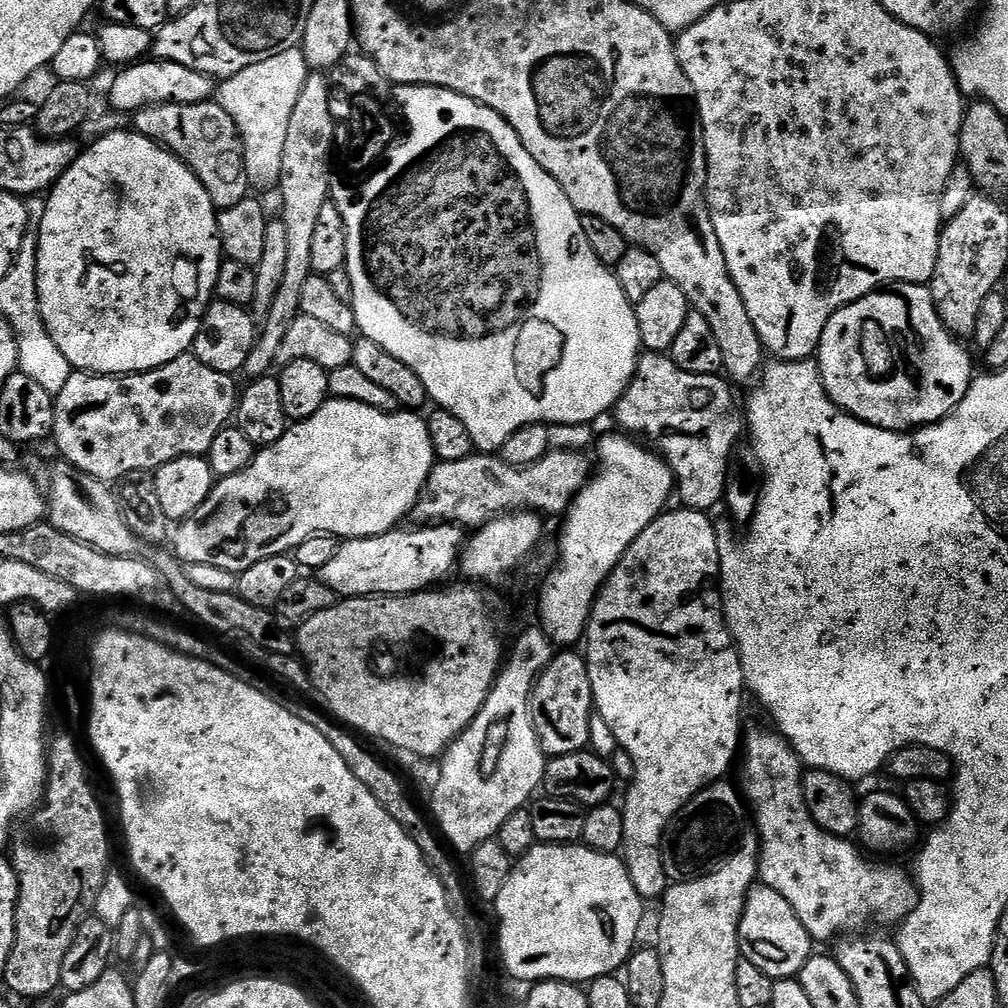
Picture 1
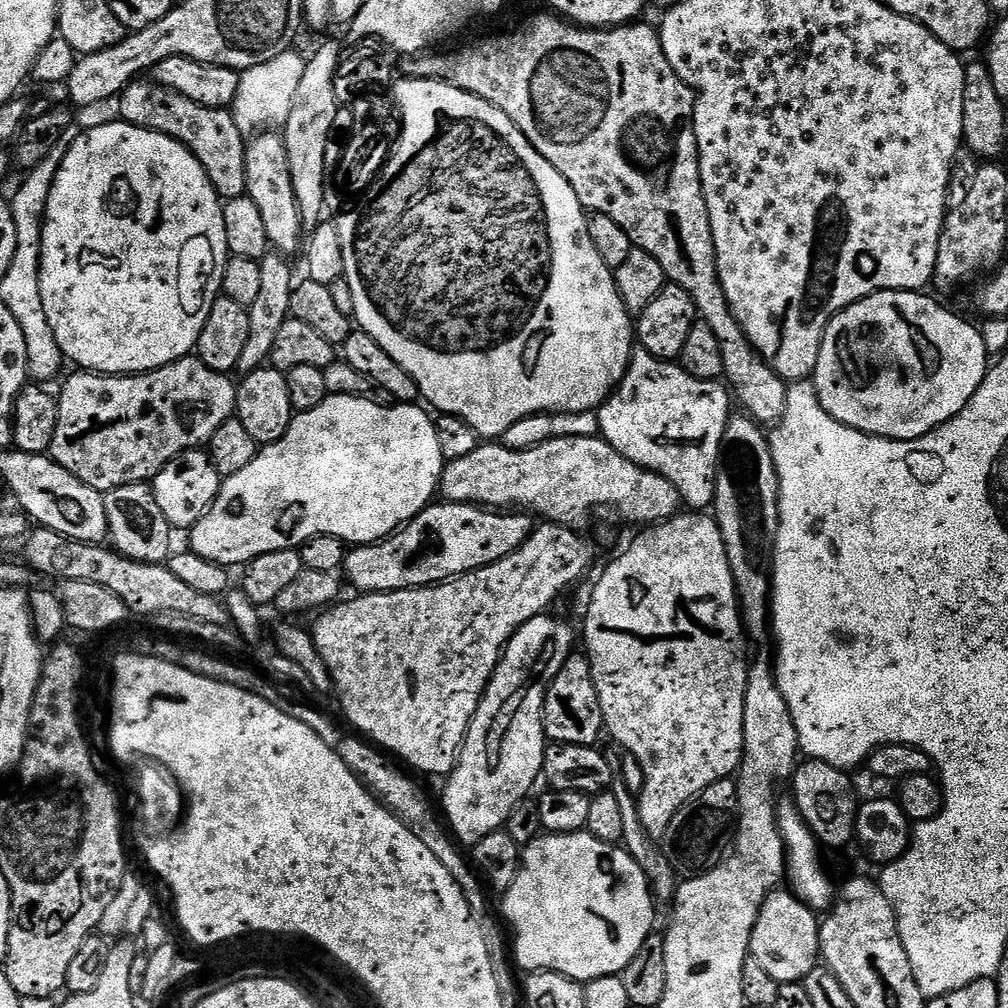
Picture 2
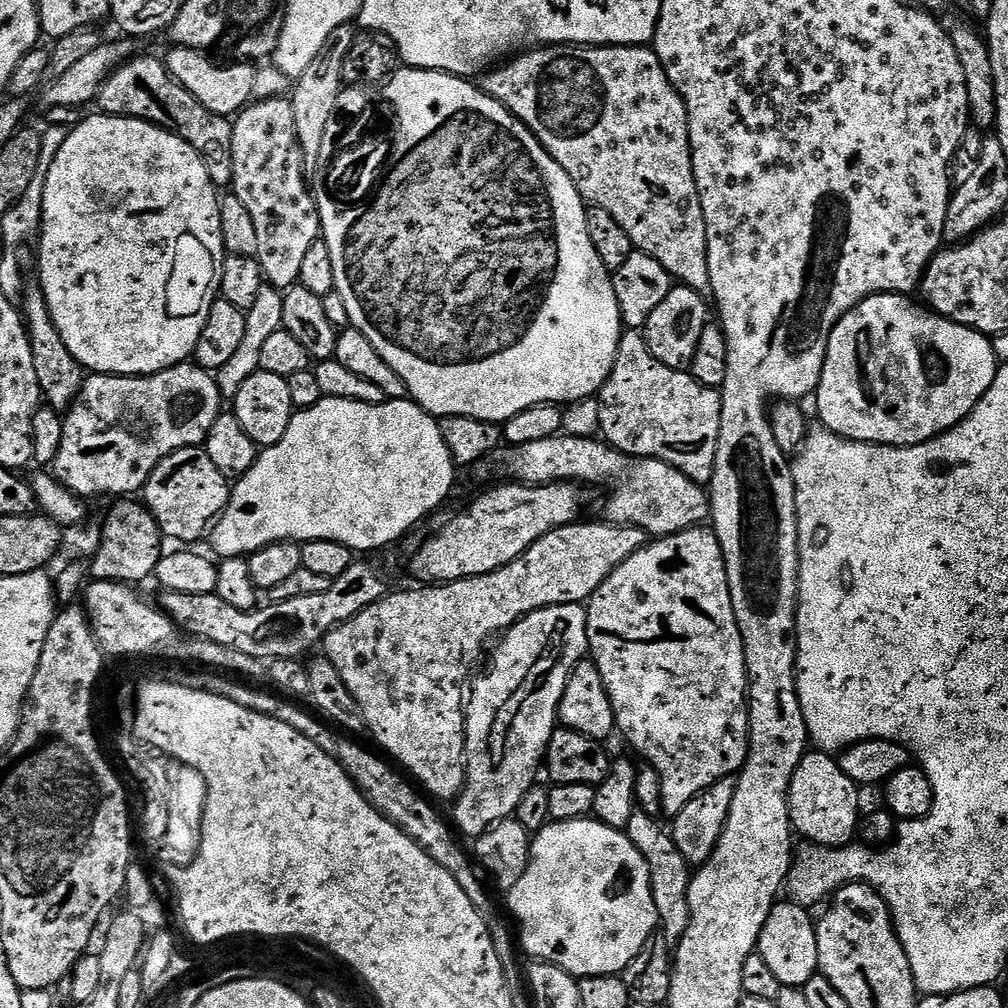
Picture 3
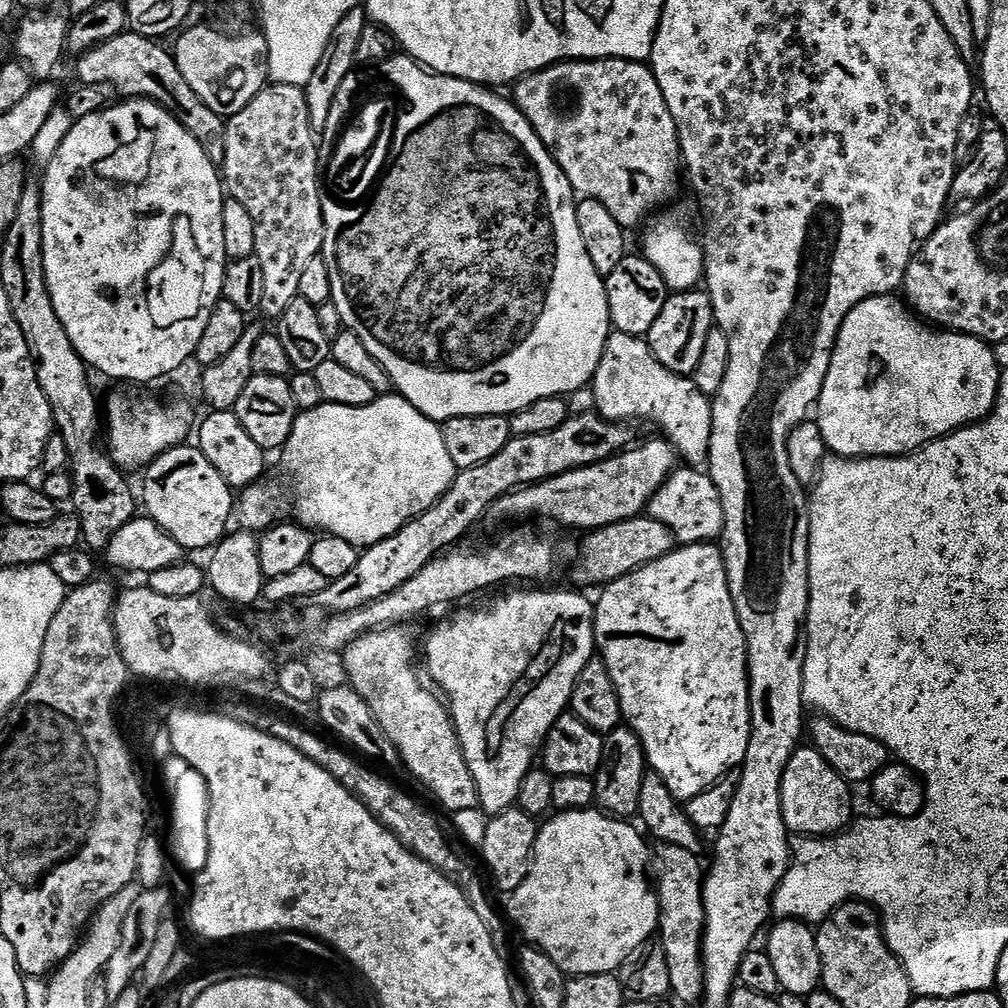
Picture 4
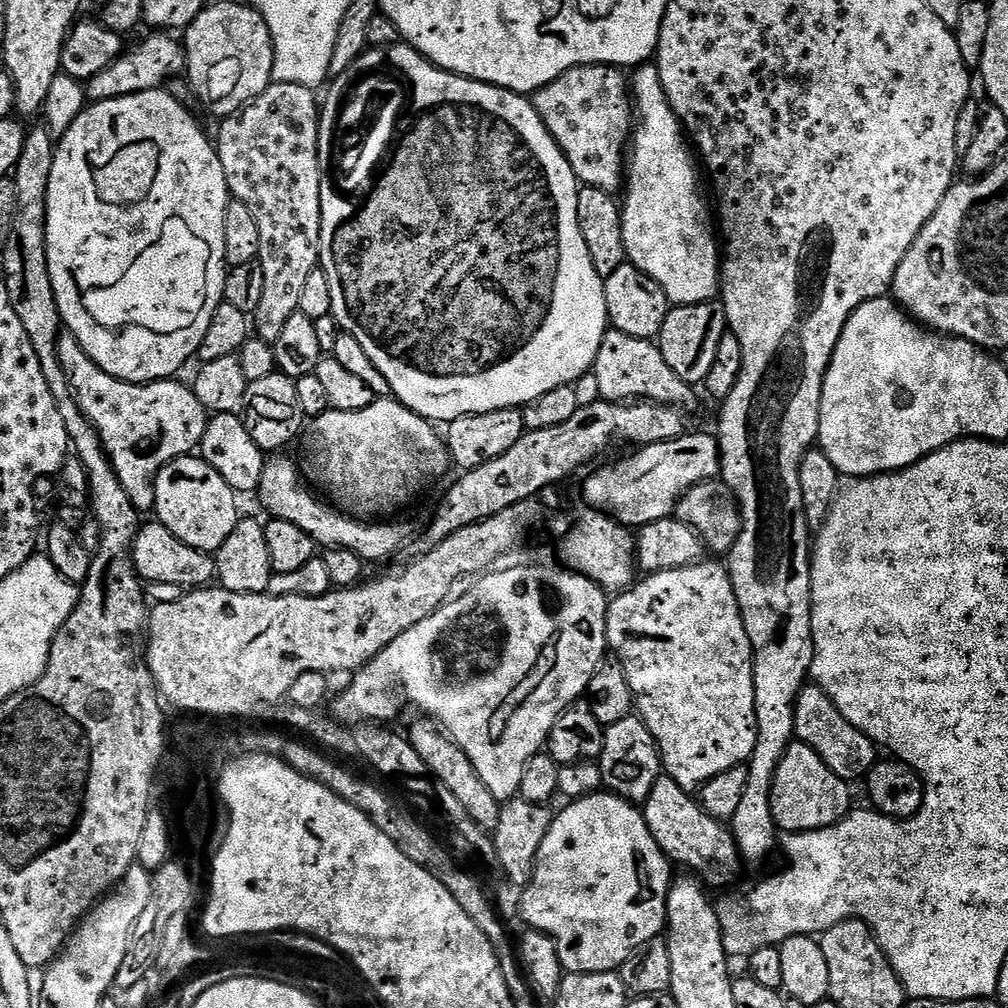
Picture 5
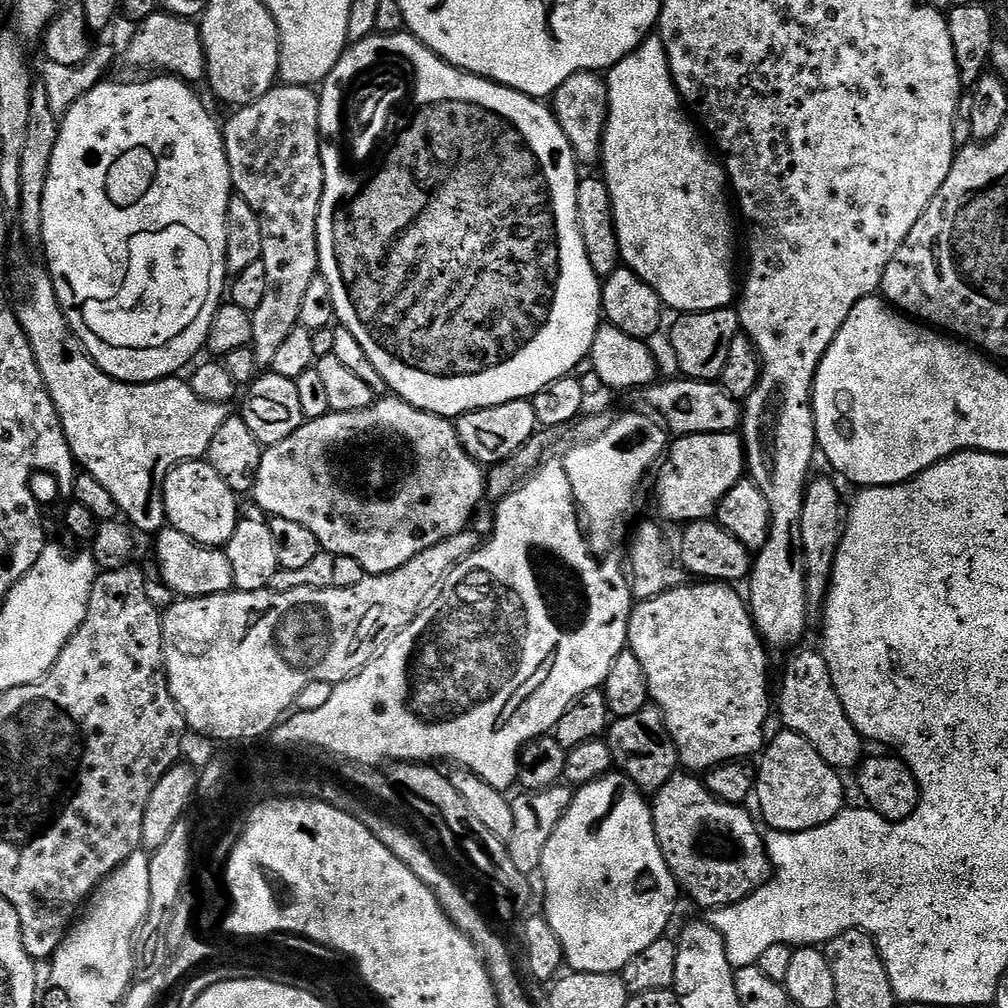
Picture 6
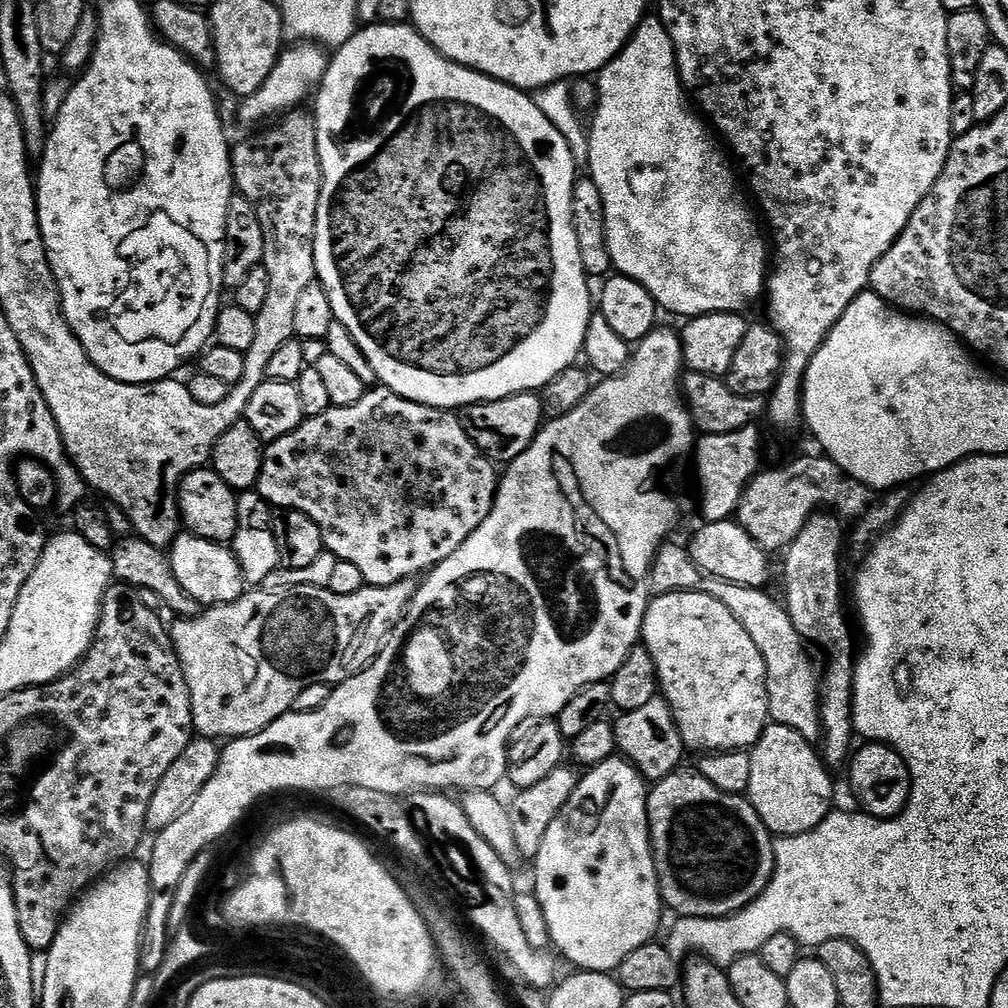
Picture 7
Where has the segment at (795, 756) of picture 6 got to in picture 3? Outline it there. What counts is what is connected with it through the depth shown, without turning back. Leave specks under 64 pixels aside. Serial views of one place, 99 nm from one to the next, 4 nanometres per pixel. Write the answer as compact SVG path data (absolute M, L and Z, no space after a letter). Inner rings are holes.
M809 750L798 762L798 770L794 770L794 778L790 778L788 787L788 813L792 819L792 827L805 837L805 841L821 844L823 848L842 848L853 843L862 820L860 812L861 789L840 768L839 759L835 755L819 750Z

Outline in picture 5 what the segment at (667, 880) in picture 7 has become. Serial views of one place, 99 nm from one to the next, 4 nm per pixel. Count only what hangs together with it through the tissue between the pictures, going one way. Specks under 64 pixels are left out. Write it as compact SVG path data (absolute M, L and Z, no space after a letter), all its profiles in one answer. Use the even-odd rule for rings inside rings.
M667 774L661 775L650 792L650 798L644 801L642 811L646 826L650 826L650 834L654 834L654 842L658 842L673 865L681 864L684 867L681 869L695 874L709 889L724 888L735 882L742 857L731 827L706 814L693 793L682 790L682 786L678 786L678 782L671 780Z

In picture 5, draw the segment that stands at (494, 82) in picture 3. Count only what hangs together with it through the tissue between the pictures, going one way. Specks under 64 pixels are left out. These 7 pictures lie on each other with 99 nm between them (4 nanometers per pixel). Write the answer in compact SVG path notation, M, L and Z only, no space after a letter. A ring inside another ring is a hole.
M581 64L578 68L566 70L554 82L539 88L531 97L546 130L558 142L562 154L570 162L577 181L581 185L615 193L616 187L626 180L626 149L634 132L634 100L630 95L630 84L619 67L606 64Z

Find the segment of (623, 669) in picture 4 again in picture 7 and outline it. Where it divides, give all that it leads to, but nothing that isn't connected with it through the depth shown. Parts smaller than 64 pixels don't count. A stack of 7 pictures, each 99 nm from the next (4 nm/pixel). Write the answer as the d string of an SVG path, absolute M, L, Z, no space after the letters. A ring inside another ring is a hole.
M675 592L665 596L652 596L649 599L646 618L644 619L642 644L643 647L650 650L650 654L654 658L654 666L658 670L658 678L660 679L660 692L674 714L674 722L682 734L685 749L692 751L693 748L696 754L739 752L741 750L750 750L759 742L761 734L764 733L764 729L770 723L768 695L764 685L768 677L766 674L766 662L762 658L758 646L754 646L754 638L750 638L750 634L746 634L746 626L742 626L742 622L738 622L738 618L734 618L734 614L730 614L730 610L726 610L726 606L722 606L722 602L718 602L718 598L710 598L710 594L698 594L697 592Z

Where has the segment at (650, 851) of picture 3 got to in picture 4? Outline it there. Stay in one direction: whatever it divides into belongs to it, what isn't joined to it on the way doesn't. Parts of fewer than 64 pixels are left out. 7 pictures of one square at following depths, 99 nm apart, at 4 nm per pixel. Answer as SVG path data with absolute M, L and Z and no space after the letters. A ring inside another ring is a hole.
M660 844L654 852L655 859L658 861L658 895L660 897L660 926L658 929L658 938L666 950L666 962L670 965L670 986L672 987L671 995L677 1001L681 1000L684 1004L692 1004L701 999L704 994L704 877L706 875L705 865L700 865L700 856L690 850L682 850L682 846L673 844Z

